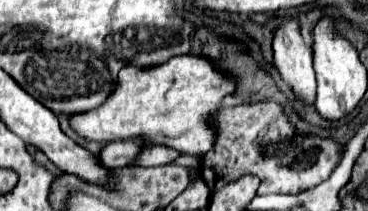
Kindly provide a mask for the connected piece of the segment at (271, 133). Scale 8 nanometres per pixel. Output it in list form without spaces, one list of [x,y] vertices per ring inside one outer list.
[[[275,101],[219,109],[211,117],[211,125],[217,137],[213,147],[201,159],[203,181],[207,183],[211,193],[235,181],[237,175],[251,173],[261,179],[257,191],[259,195],[295,195],[303,189],[311,189],[325,181],[339,163],[339,153],[343,151],[343,147],[333,143],[331,139],[303,139],[295,135],[293,127],[283,115],[283,109]]]

